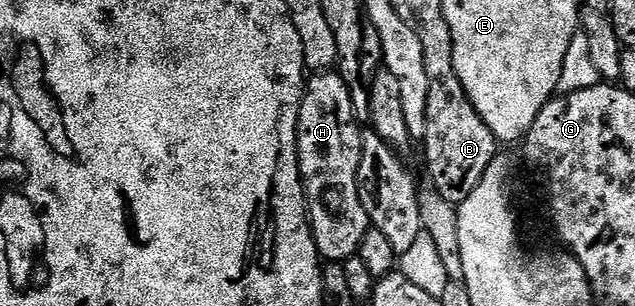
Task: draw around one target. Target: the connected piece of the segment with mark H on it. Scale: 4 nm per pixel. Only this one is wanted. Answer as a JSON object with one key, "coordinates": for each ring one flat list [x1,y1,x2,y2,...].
{"coordinates":[[331,69,321,73,314,73,307,78,302,93,302,104,300,105,300,117,298,118,298,168,302,174,302,187,306,191,306,210,310,216,310,232,318,246,318,254,326,261,345,261,355,258,360,249,360,241,364,241,364,233,371,230,370,218,360,201,358,192,358,166,362,160,362,131,359,120,354,118,354,106,348,85,342,79,337,70]]}

